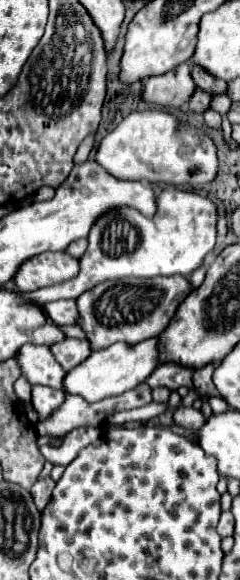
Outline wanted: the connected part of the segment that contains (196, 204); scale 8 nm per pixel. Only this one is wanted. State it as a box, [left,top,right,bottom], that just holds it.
[17,186,217,304]

